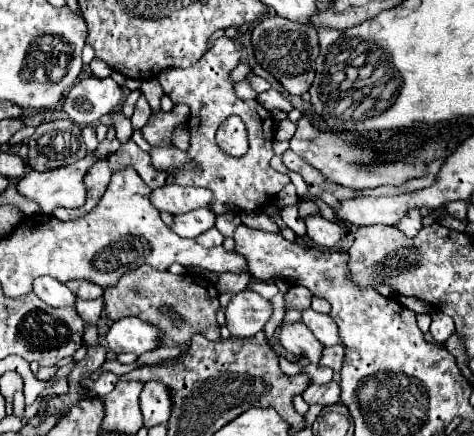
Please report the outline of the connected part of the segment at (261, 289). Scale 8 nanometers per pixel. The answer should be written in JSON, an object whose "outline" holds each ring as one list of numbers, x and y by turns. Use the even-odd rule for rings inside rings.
{"outline":[[251,280,246,289,256,291,268,300,271,300,279,291,273,281,265,283]]}

